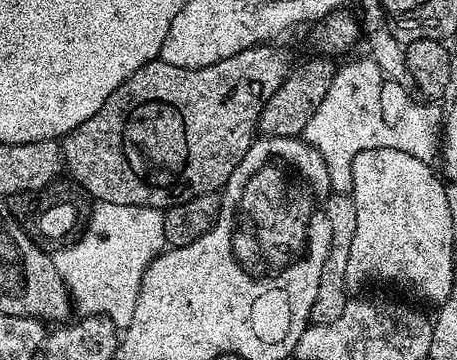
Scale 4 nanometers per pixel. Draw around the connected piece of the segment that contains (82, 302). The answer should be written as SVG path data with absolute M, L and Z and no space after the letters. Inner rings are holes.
M96 202L90 208L89 218L81 234L70 245L64 245L54 252L53 262L61 281L71 294L71 301L76 312L87 317L102 317L122 329L133 321L133 309L137 306L137 293L145 269L158 255L163 254L165 241L165 223L162 212L155 207L137 207L135 205L113 205Z

